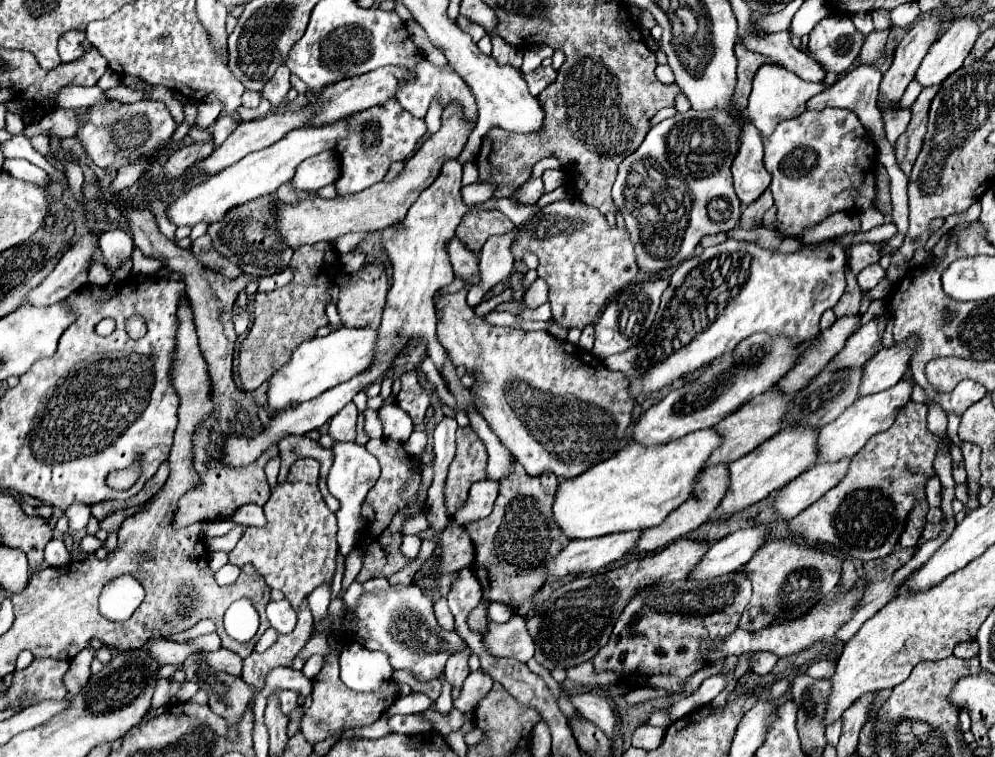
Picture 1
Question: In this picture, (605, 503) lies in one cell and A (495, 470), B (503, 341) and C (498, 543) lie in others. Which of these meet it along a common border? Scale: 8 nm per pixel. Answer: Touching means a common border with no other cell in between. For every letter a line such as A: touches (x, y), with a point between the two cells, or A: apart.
A: apart
B: touches (591, 467)
C: touches (555, 518)

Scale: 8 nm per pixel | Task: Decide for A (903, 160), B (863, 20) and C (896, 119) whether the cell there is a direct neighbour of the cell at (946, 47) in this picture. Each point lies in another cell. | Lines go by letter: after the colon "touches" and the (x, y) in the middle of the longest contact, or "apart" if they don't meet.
A: touches (931, 85)
B: apart
C: apart

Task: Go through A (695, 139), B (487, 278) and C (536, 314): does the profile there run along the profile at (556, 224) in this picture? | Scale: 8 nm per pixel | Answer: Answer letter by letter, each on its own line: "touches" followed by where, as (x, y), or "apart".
A: touches (632, 248)
B: touches (511, 243)
C: touches (551, 309)

